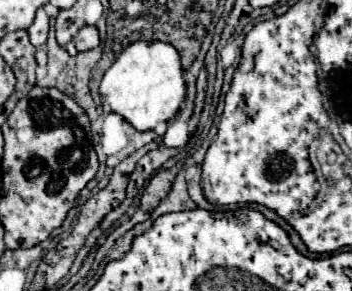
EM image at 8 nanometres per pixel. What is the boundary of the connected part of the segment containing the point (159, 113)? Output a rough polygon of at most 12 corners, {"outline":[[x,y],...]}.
{"outline":[[129,44],[99,94],[135,130],[171,120],[185,100],[179,52]]}

